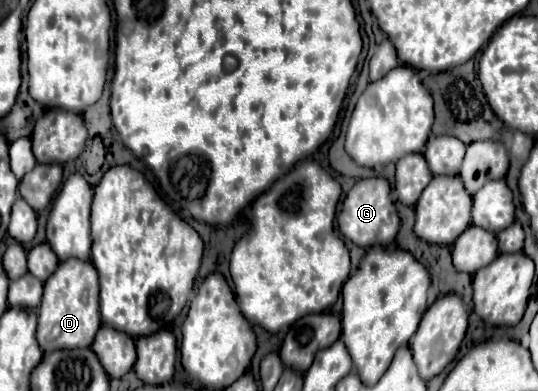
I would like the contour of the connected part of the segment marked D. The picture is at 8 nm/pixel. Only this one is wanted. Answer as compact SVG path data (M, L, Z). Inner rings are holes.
M68 258L58 264L54 274L44 282L44 296L38 308L36 338L44 352L60 348L90 346L96 330L100 328L98 310L98 274L92 262L80 258Z

